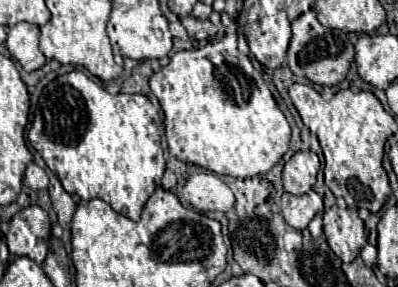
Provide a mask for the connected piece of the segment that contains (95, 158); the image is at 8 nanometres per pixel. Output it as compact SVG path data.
M73 70L55 78L39 96L35 118L29 130L31 146L43 156L51 172L55 172L69 194L77 194L81 200L101 198L115 212L139 220L145 202L155 192L159 180L155 156L161 148L163 120L143 94L117 94L111 96L105 88L87 78L81 70Z

